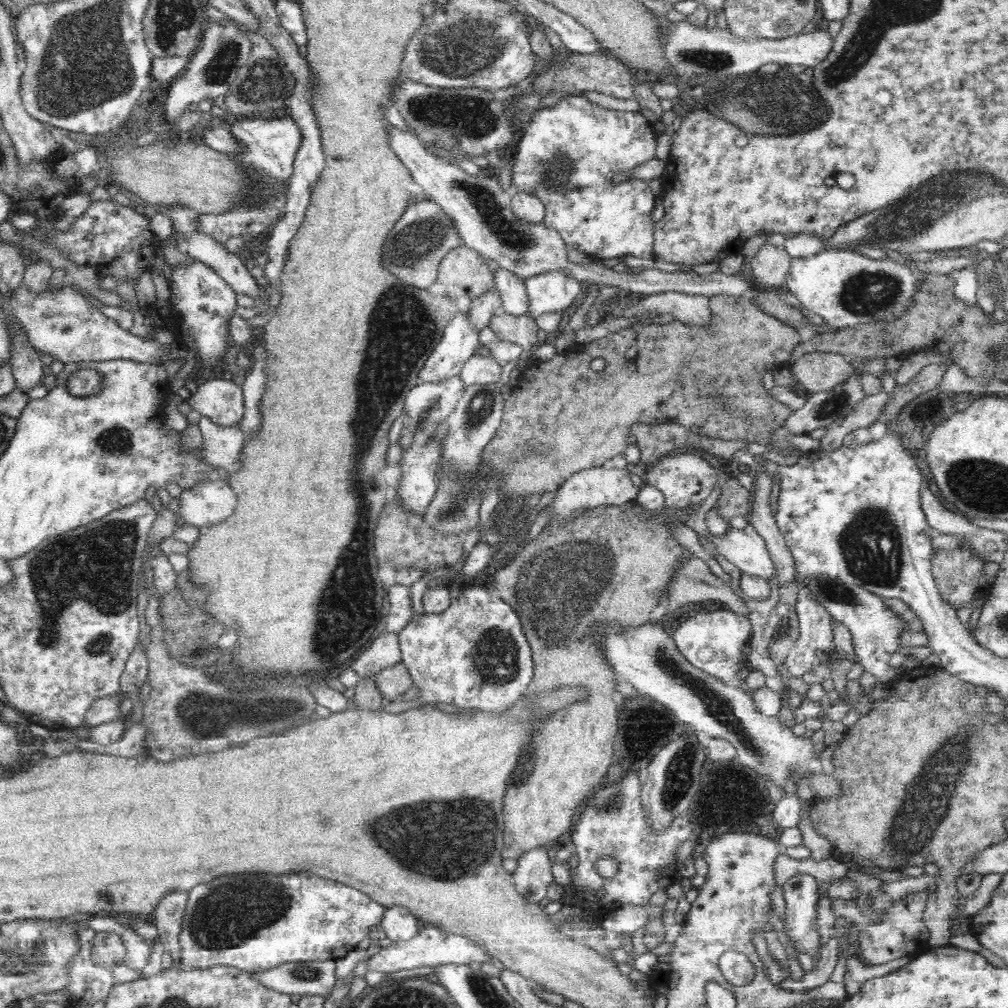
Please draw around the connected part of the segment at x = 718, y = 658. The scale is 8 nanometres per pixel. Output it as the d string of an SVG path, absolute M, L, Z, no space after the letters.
M714 610L714 612L701 611L695 616L688 617L680 623L671 636L674 639L676 650L680 651L680 654L692 666L708 673L715 679L720 679L722 683L729 687L748 693L761 713L778 716L782 694L774 692L766 686L754 690L746 682L747 674L750 673L751 669L748 666L747 656L752 633L751 620L747 615L734 613L732 610Z

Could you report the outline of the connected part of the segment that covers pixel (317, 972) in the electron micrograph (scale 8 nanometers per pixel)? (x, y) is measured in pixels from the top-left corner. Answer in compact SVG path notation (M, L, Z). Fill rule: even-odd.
M335 959L296 961L278 964L266 970L252 970L250 977L280 994L327 996L336 978Z

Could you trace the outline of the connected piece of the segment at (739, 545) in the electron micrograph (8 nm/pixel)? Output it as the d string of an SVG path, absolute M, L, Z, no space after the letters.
M750 523L745 530L730 528L723 537L711 537L711 540L716 546L718 553L735 564L741 572L765 578L768 582L772 581L774 576L776 576L777 570L774 561L771 559L771 554L767 549L767 544Z

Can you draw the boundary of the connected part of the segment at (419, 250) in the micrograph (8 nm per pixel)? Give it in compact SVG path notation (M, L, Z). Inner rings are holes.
M424 196L413 199L401 219L388 233L385 242L384 266L402 282L418 289L428 289L437 282L442 259L452 249L464 245L455 222L435 200Z

